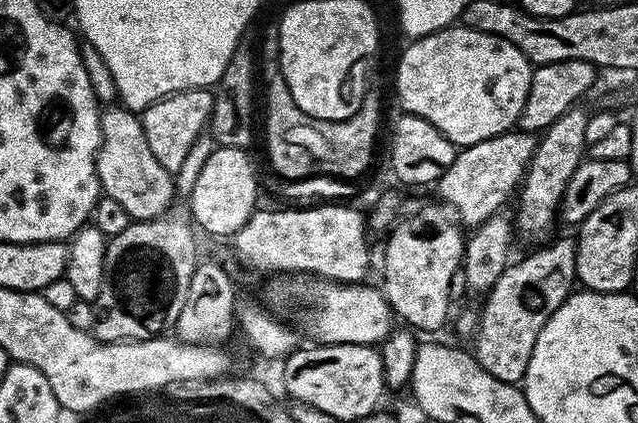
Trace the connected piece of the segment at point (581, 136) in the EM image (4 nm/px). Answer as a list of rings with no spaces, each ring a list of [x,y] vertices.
[[[572,108],[555,119],[553,125],[542,131],[541,137],[535,143],[535,151],[527,165],[527,173],[517,191],[519,207],[513,210],[513,226],[523,238],[539,244],[548,237],[547,233],[557,222],[557,211],[563,201],[563,194],[567,191],[569,176],[577,172],[577,168],[585,161],[589,150],[589,143],[585,140],[585,124],[589,117],[588,111]]]

